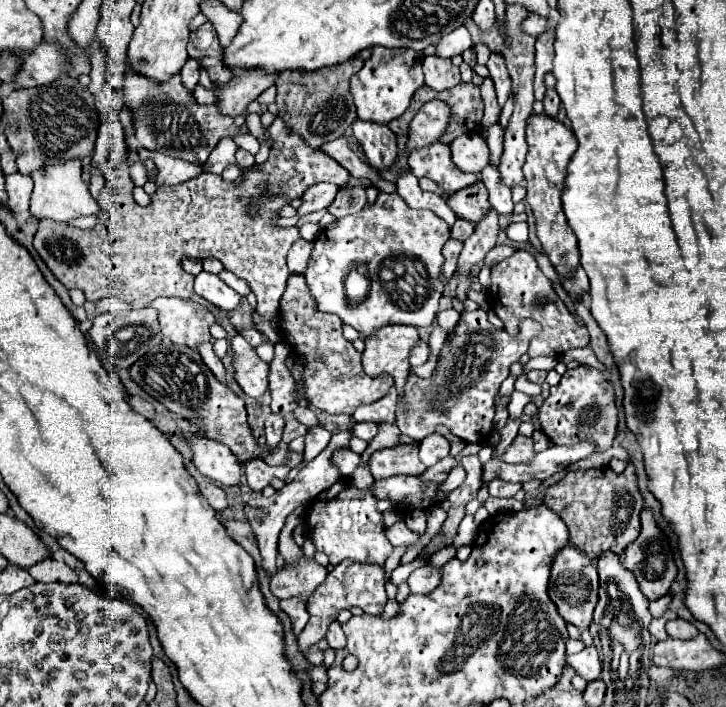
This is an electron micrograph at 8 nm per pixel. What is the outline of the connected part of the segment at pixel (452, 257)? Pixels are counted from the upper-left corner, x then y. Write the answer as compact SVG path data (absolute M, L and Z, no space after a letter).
M449 238L447 244L443 246L443 258L445 258L445 264L443 264L443 282L445 284L451 280L451 276L457 270L457 256L459 256L461 248L463 248L463 242L459 242L455 238Z

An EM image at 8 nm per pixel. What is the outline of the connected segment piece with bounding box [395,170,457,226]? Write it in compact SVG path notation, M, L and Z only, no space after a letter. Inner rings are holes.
M405 170L399 174L399 178L395 180L396 192L411 206L411 208L425 208L425 210L431 210L435 212L439 218L443 218L449 226L455 224L457 216L451 208L447 208L445 200L437 194L431 194L431 192L423 192L419 188L419 180L413 176L411 170Z

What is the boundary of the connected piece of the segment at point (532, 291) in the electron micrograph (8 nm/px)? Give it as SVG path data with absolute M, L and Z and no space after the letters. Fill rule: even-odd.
M517 250L513 256L505 258L497 266L491 268L491 280L493 280L493 292L489 292L489 306L493 312L503 320L505 330L515 336L515 328L521 318L535 318L543 326L543 334L533 338L529 344L529 356L553 356L559 358L563 352L571 348L581 348L589 344L587 328L577 324L575 318L569 314L567 306L559 300L557 292L553 290L553 284L545 274L539 270L539 264L533 254L527 250Z

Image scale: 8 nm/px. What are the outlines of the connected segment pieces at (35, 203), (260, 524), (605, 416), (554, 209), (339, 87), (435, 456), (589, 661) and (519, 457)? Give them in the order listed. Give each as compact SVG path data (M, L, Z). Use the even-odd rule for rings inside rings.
M69 160L69 162L63 162L63 164L45 166L45 170L33 172L31 178L35 182L35 188L33 188L29 212L35 218L39 218L39 220L49 218L49 220L67 224L75 218L99 212L99 204L91 198L87 184L81 180L81 160Z
M343 430L343 432L333 434L329 446L327 446L317 458L313 458L309 464L305 464L305 466L301 468L299 476L297 476L293 482L285 484L285 486L283 486L281 490L277 490L275 496L271 496L271 498L259 496L259 498L253 498L253 500L249 500L249 502L245 504L245 516L247 516L247 520L249 520L251 528L253 528L253 534L255 534L255 538L257 538L257 544L259 544L259 550L261 550L261 558L263 558L263 568L265 568L265 572L267 572L269 578L271 578L271 574L275 574L275 570L279 570L279 568L277 568L277 556L279 556L277 542L279 542L279 534L281 534L281 530L283 530L283 526L285 526L287 516L289 516L295 508L309 504L315 496L319 496L323 490L327 490L327 486L333 486L333 484L341 478L339 468L337 468L337 464L333 462L333 454L335 454L337 450L341 450L341 448L349 448L349 440L351 440L351 438L353 438L351 430Z
M577 366L567 370L557 386L551 388L551 394L541 404L537 418L541 422L543 434L551 440L551 444L575 444L579 440L597 442L599 450L607 450L617 432L617 406L615 406L615 390L605 380L605 376L591 366Z
M531 114L527 118L527 160L523 166L523 174L527 180L527 204L531 206L537 222L537 236L543 244L545 254L549 256L551 264L561 276L565 292L577 300L589 290L589 280L587 274L579 262L579 250L577 250L577 240L573 230L567 224L567 218L563 214L561 206L561 190L563 190L563 180L565 180L565 168L569 164L571 154L577 148L577 138L571 128L567 128L563 122L547 116L547 114Z
M351 58L351 62L341 62L339 66L327 66L327 70L315 70L315 74L299 74L297 70L289 70L279 74L277 86L277 116L283 118L287 128L297 132L307 146L319 148L325 142L331 142L345 134L351 122L357 118L351 94L349 94L349 78L357 74L363 66L363 60Z
M431 434L419 442L419 458L427 468L445 456L449 456L449 440L445 436Z
M587 646L579 654L573 654L567 658L567 664L575 668L575 672L585 678L587 682L593 682L601 676L601 660L595 646Z
M517 436L513 440L513 444L509 446L507 454L503 456L503 462L527 462L535 456L535 450L533 450L533 440L531 438L525 438L525 436Z

